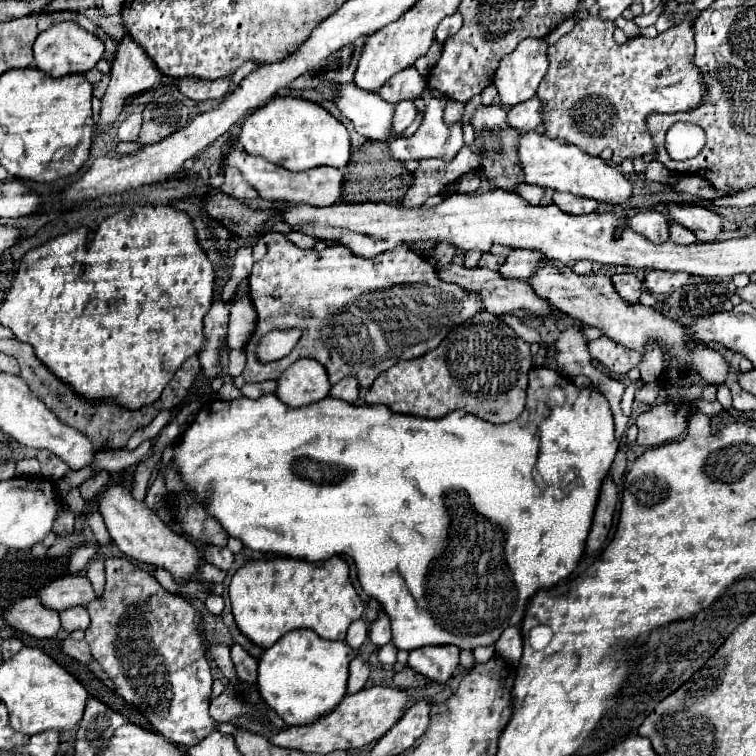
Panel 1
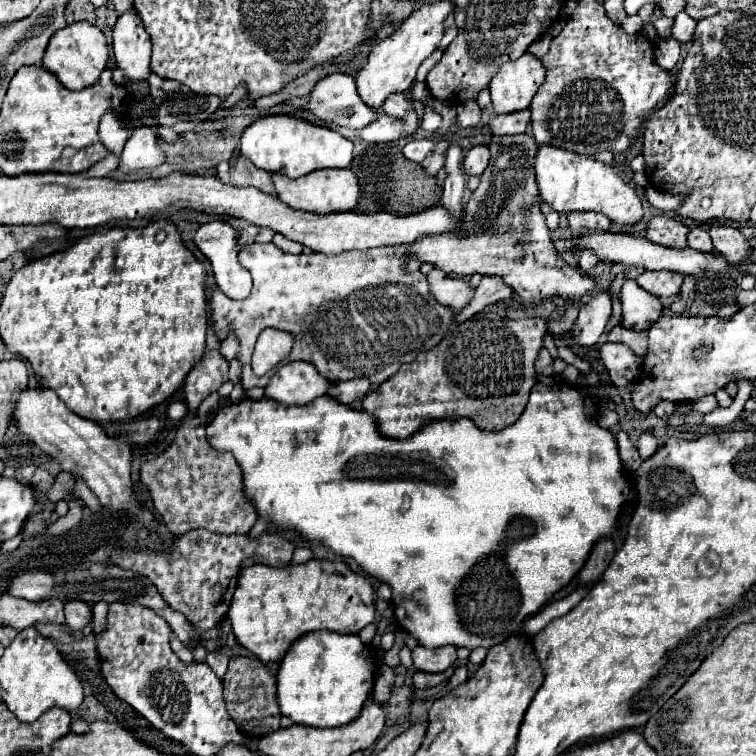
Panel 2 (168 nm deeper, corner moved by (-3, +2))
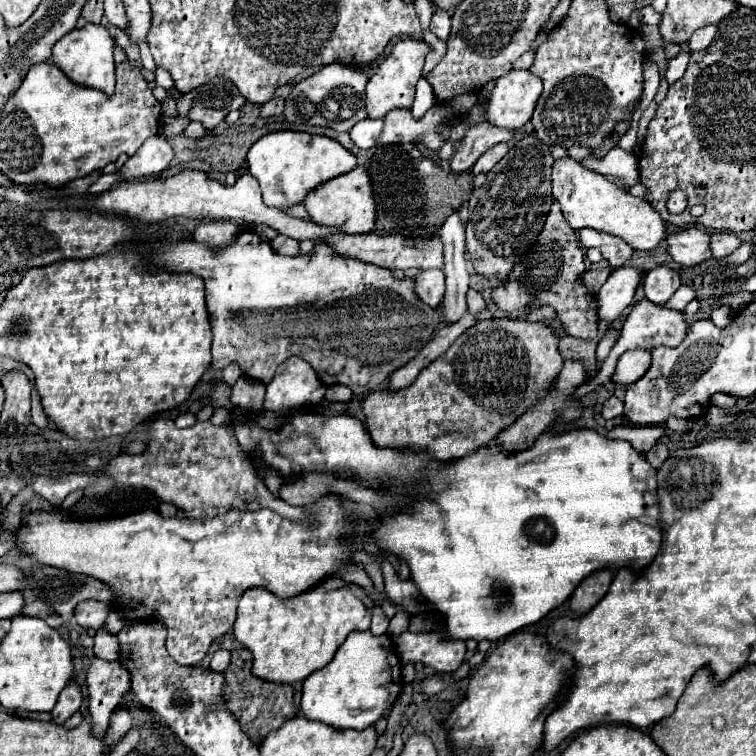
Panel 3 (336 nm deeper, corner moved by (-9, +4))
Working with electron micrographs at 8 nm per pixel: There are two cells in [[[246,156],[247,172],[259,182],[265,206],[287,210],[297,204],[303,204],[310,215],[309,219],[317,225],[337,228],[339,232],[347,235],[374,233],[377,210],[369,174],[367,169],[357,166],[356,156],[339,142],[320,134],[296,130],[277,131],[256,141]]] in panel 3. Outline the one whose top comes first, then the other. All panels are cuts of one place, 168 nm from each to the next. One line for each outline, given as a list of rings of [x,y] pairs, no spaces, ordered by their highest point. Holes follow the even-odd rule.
[[[296,130],[277,131],[261,137],[246,156],[247,172],[259,182],[263,203],[269,208],[282,210],[303,204],[308,193],[316,187],[357,166],[356,156],[339,142],[324,135]]]
[[[356,166],[353,170],[339,175],[331,182],[323,183],[308,193],[303,206],[317,225],[333,227],[347,235],[373,234],[376,229],[376,204],[369,174],[364,167]]]

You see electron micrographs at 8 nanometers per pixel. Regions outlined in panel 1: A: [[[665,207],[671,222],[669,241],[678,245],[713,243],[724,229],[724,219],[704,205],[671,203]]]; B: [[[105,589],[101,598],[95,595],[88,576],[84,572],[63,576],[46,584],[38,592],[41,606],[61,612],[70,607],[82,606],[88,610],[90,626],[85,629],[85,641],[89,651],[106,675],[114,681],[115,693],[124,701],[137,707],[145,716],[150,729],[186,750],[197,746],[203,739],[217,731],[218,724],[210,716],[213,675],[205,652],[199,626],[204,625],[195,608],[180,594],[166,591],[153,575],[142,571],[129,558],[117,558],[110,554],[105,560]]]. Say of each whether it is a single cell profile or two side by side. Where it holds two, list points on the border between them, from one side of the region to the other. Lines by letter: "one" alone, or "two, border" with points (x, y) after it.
A: two, border (671, 222), (677, 222), (685, 226), (697, 241)
B: one

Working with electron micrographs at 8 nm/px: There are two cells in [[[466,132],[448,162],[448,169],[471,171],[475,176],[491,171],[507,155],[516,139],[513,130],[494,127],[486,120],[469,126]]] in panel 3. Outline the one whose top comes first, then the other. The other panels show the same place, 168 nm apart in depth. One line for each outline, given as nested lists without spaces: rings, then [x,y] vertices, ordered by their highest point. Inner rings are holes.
[[[486,120],[469,126],[465,136],[454,150],[448,162],[448,169],[454,172],[470,172],[479,157],[498,143],[513,143],[516,134],[513,130],[494,127]]]
[[[504,142],[498,143],[494,147],[491,147],[483,156],[477,159],[475,166],[472,168],[471,172],[476,176],[481,173],[487,174],[505,155],[510,151],[511,143]]]

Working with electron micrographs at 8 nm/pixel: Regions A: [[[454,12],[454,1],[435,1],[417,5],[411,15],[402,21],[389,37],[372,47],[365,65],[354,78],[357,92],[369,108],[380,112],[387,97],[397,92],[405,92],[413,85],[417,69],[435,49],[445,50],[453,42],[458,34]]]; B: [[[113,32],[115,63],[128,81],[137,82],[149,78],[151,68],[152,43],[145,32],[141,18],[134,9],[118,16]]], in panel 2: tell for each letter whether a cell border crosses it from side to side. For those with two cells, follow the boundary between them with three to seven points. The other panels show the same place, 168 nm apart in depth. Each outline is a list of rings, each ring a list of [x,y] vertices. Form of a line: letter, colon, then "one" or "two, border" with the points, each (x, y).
A: two, border (453, 13), (444, 21), (444, 32), (438, 47)
B: one

